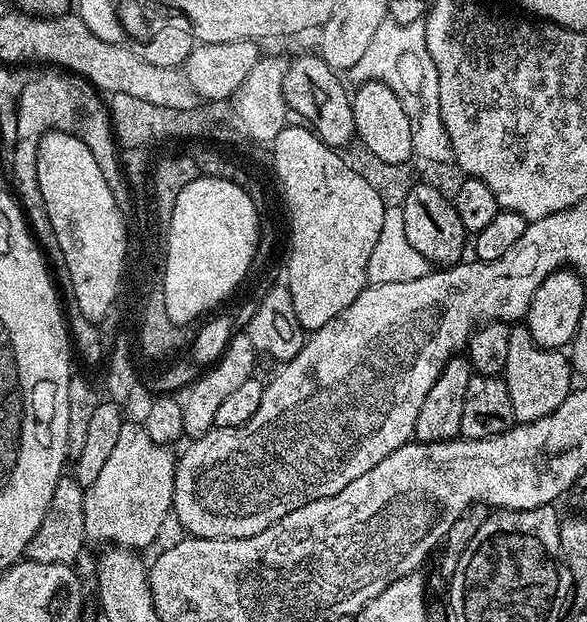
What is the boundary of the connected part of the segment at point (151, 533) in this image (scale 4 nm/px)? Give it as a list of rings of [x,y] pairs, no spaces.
[[[124,422],[120,426],[120,435],[108,463],[100,470],[96,482],[85,489],[84,498],[84,530],[87,541],[102,544],[101,546],[117,546],[131,550],[143,550],[162,532],[162,523],[166,516],[171,515],[174,506],[174,470],[176,467],[175,453],[170,453],[169,447],[154,444],[148,438],[145,427],[141,423]]]

